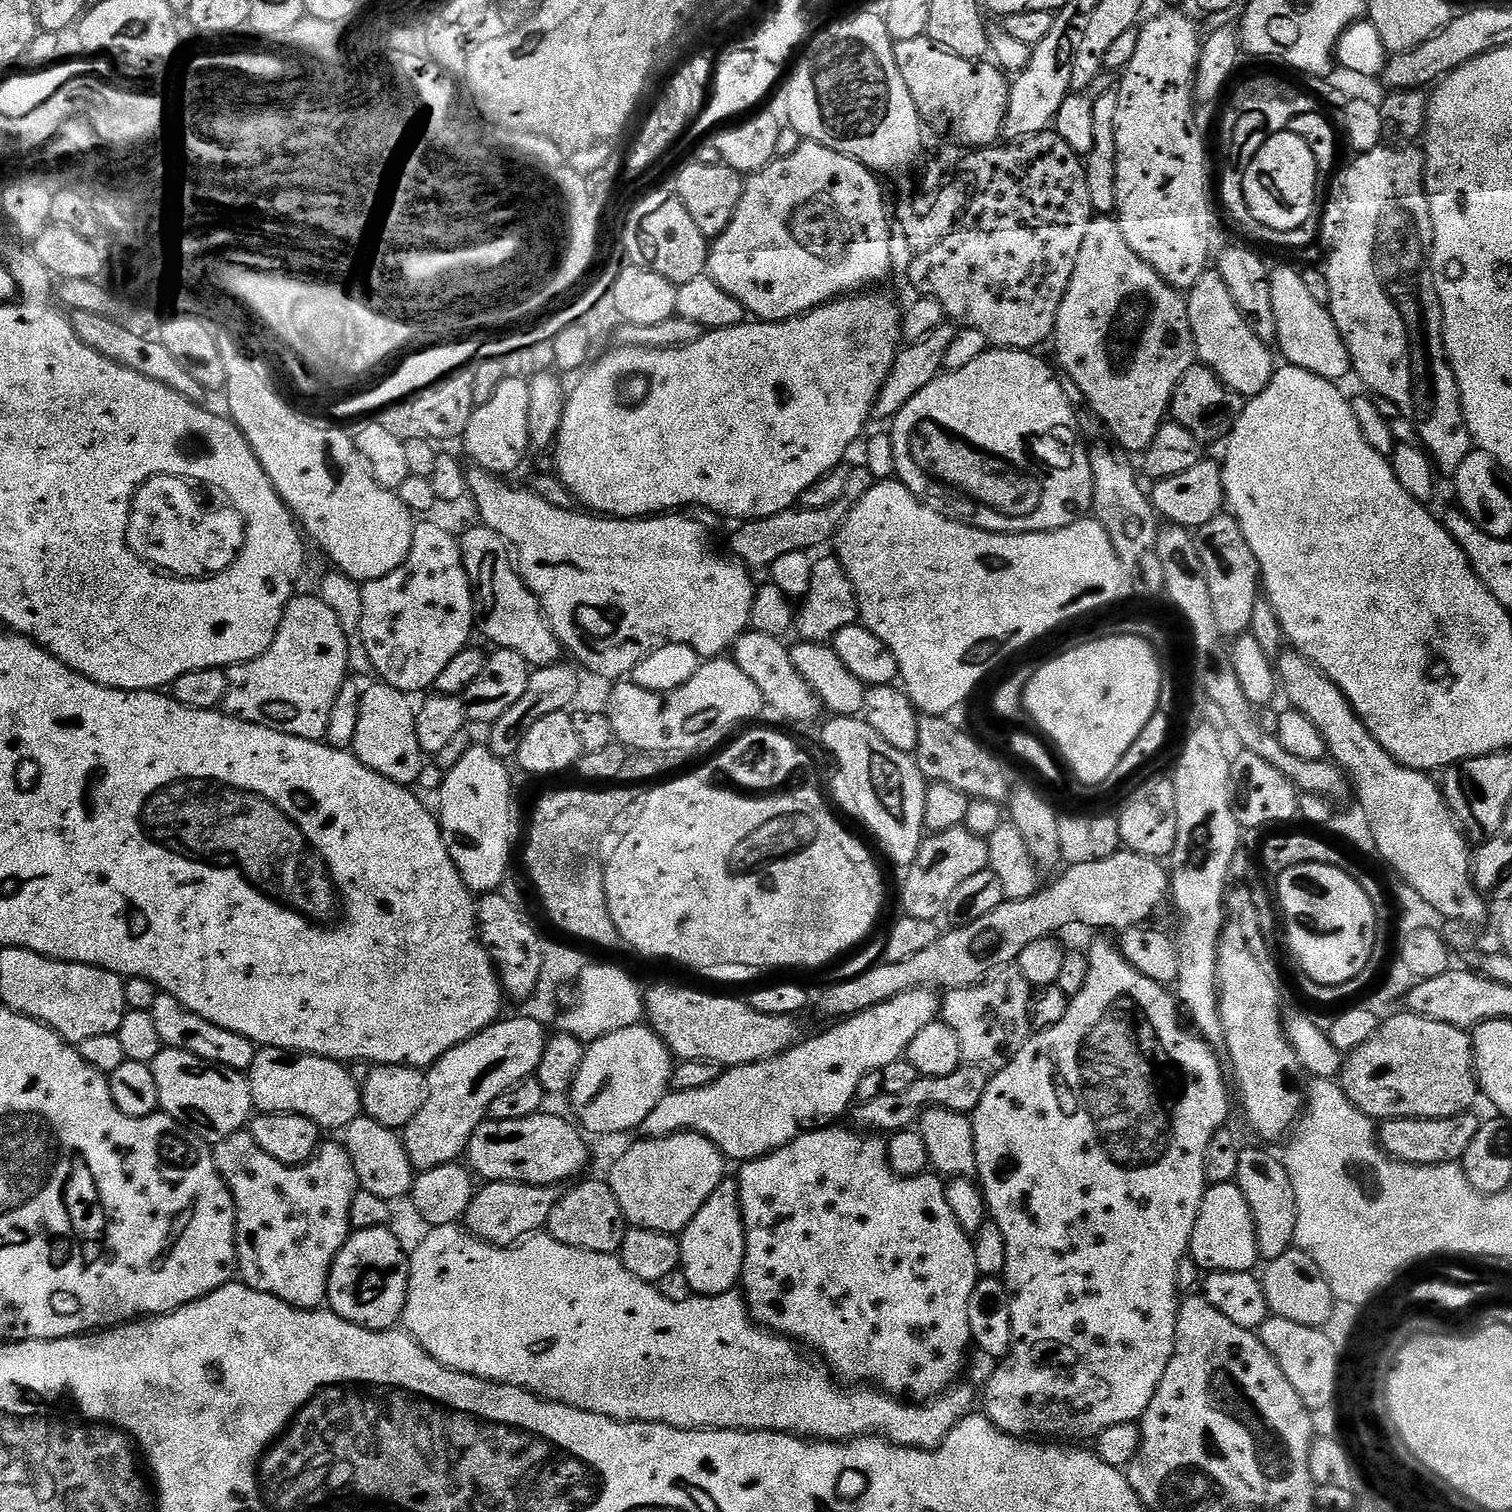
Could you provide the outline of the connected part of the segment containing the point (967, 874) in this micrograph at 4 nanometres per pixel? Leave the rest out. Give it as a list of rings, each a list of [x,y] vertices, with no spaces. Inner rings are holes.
[[[963,826],[931,833],[920,845],[916,861],[907,869],[908,877],[905,878],[904,885],[900,888],[900,904],[904,907],[903,915],[910,918],[939,921],[940,915],[943,917],[948,911],[948,903],[954,890],[958,890],[958,886],[962,886],[962,882],[966,882],[966,878],[974,878],[974,874],[983,872],[987,868],[988,841],[985,837],[974,834]]]

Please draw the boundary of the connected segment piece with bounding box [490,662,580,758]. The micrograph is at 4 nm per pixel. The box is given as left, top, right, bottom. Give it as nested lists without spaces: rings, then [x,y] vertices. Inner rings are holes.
[[[557,662],[545,668],[535,669],[529,675],[528,685],[522,698],[518,698],[518,702],[514,702],[514,706],[510,706],[510,710],[506,710],[506,714],[502,714],[502,718],[498,718],[492,723],[490,747],[497,756],[515,757],[518,746],[522,746],[526,734],[530,734],[530,726],[534,726],[534,722],[546,718],[546,714],[568,712],[573,707],[571,704],[575,702],[576,695],[580,692],[580,676],[570,665],[564,663]]]

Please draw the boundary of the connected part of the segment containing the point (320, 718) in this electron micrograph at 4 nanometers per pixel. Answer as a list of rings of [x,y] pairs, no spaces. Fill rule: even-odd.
[[[297,594],[284,607],[280,629],[276,631],[274,642],[267,650],[258,658],[248,660],[245,664],[233,664],[227,669],[228,689],[222,708],[227,715],[244,720],[247,724],[265,724],[268,728],[277,728],[279,732],[291,736],[323,741],[328,734],[334,698],[346,683],[349,672],[348,643],[334,610],[330,610],[330,606],[319,595]]]

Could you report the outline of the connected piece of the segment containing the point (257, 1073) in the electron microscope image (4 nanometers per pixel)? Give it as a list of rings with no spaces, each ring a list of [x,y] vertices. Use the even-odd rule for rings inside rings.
[[[261,1047],[257,1051],[254,1062],[250,1069],[250,1083],[252,1085],[252,1106],[257,1113],[262,1112],[293,1112],[299,1116],[305,1116],[314,1121],[315,1124],[320,1125],[321,1129],[328,1130],[328,1128],[340,1128],[339,1130],[347,1129],[350,1122],[354,1122],[357,1116],[362,1112],[362,1088],[356,1083],[351,1071],[341,1061],[331,1060],[325,1056],[310,1056],[298,1052],[288,1052],[285,1048],[266,1048]]]

